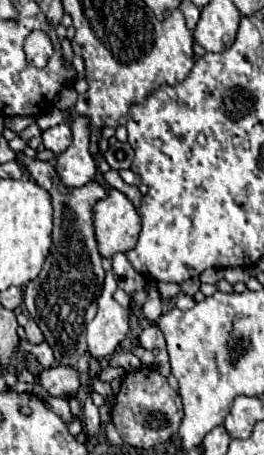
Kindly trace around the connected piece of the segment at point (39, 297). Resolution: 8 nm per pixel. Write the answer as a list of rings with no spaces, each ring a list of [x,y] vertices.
[[[16,152],[16,162],[22,164],[36,184],[50,194],[54,208],[54,248],[50,248],[42,272],[24,288],[26,310],[42,330],[44,342],[48,342],[48,346],[54,350],[56,364],[76,366],[78,358],[88,352],[84,328],[96,316],[96,306],[104,284],[102,256],[94,238],[92,206],[106,196],[106,190],[94,180],[80,188],[64,188],[50,162],[26,156],[24,152]]]

